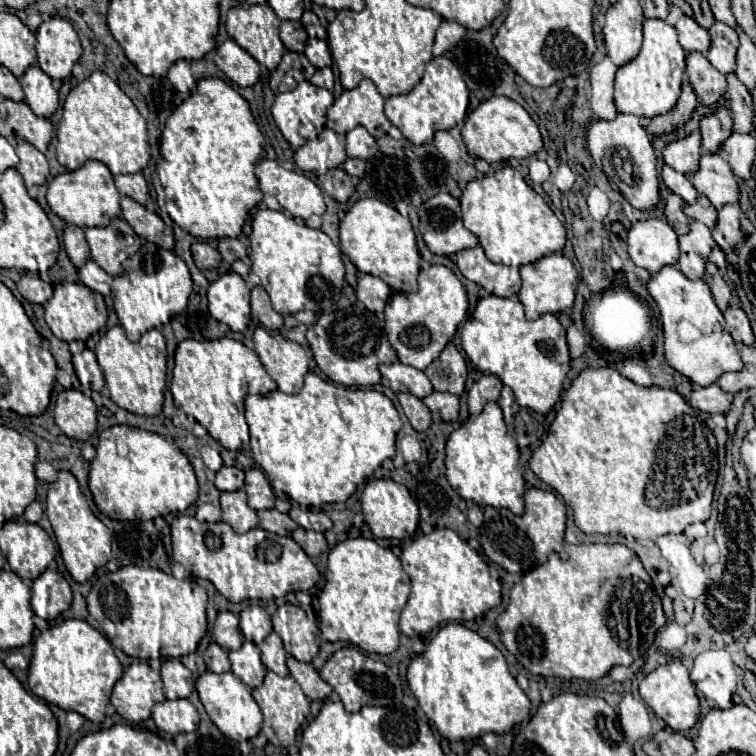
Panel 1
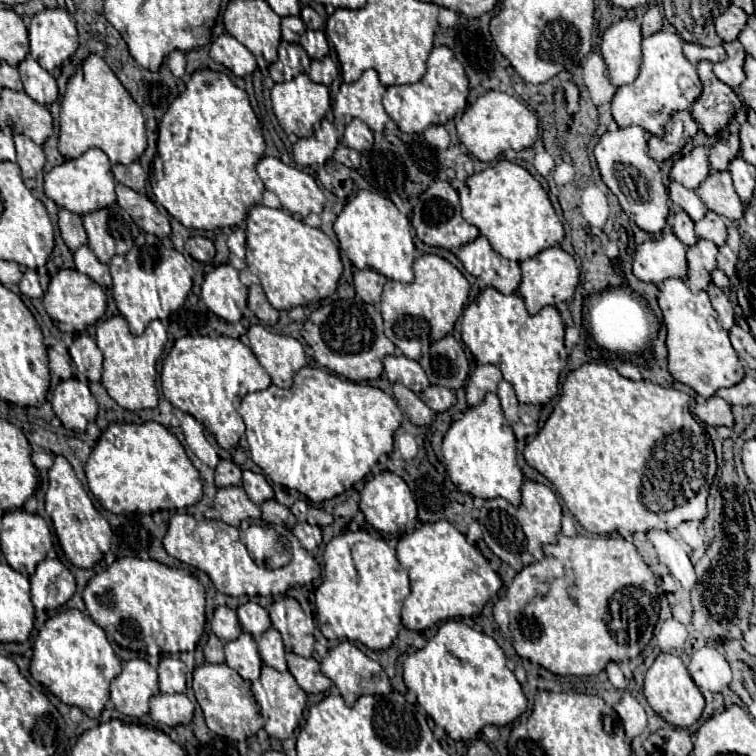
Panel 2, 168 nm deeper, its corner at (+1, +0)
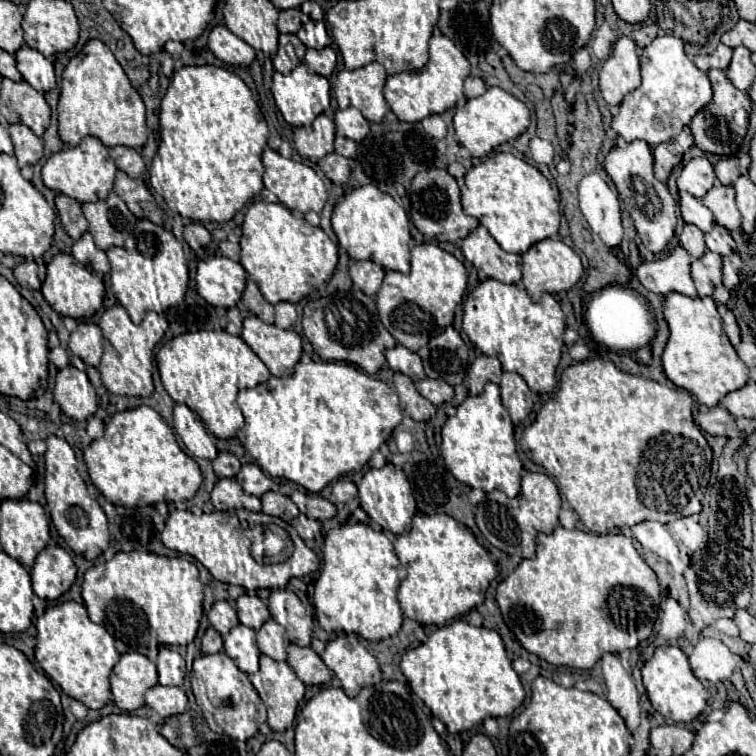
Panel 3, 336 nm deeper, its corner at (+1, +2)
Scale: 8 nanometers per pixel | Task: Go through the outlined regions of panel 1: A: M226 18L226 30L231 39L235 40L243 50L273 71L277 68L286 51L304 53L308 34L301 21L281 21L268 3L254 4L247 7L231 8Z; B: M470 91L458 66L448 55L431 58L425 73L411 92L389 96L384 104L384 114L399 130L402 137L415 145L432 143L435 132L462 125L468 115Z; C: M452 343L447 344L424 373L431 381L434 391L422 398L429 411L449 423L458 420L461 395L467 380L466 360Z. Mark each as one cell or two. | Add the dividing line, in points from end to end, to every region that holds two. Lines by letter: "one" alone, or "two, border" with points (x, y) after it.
A: two, border (281, 21), (279, 24), (279, 37), (286, 50)
B: one
C: two, border (434, 391), (449, 391), (460, 397)

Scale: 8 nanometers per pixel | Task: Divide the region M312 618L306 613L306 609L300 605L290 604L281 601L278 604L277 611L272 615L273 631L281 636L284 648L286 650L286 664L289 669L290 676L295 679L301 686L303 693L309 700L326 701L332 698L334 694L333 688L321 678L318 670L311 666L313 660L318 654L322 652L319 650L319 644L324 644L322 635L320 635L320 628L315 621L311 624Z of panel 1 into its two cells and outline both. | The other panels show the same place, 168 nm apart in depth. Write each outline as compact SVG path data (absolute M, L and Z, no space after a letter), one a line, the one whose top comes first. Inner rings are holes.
M281 601L272 615L273 631L281 636L287 654L301 662L311 663L318 654L319 644L324 644L320 628L300 605Z
M291 654L286 655L286 664L290 676L301 686L303 693L309 700L326 701L332 698L333 688L321 678L318 670L315 670L311 663L301 662Z

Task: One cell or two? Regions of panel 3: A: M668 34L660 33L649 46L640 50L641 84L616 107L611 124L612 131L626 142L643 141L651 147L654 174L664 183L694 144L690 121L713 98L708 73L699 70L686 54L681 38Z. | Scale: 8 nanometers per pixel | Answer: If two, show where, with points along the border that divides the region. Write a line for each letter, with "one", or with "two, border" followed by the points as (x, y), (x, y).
A: two, border (688, 126), (686, 125), (676, 137), (651, 147)

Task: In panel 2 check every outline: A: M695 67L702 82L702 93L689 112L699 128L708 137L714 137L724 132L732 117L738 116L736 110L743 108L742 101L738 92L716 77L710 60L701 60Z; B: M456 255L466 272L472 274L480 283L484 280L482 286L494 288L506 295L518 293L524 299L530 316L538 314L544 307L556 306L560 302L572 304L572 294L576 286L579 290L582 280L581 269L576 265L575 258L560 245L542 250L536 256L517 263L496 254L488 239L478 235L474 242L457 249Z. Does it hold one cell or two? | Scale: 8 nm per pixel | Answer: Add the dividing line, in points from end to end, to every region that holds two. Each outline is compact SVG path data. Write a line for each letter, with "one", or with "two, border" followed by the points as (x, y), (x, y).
A: one
B: two, border (519, 263), (520, 281), (517, 288), (518, 292)

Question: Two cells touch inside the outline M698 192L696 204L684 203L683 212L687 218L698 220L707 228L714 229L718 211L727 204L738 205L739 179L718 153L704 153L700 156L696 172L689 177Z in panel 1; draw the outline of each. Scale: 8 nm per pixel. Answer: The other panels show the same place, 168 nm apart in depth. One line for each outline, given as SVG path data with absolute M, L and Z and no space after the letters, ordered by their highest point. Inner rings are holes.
M704 153L700 156L696 172L689 177L691 184L695 186L698 194L703 194L715 209L723 208L727 204L738 205L739 179L719 156L718 153Z
M698 194L696 204L689 205L684 203L683 212L690 221L698 220L705 224L707 228L714 229L717 224L718 210L703 194Z

